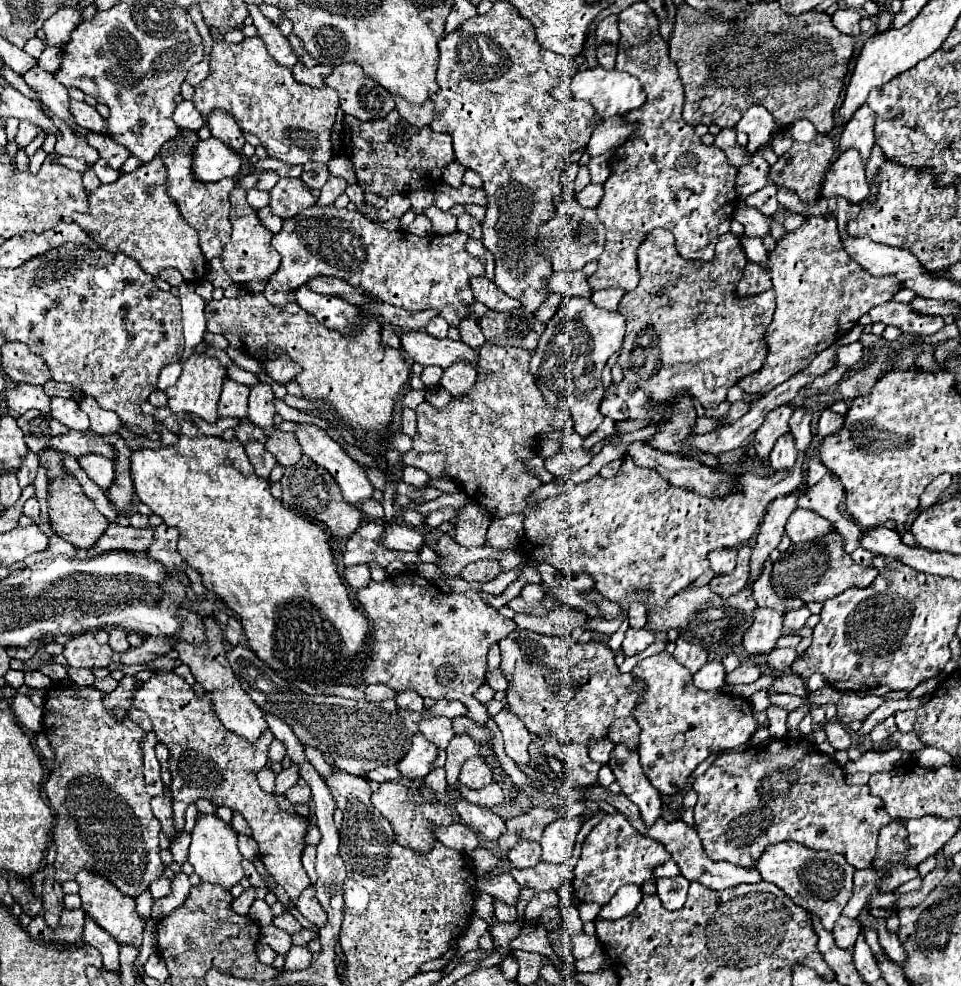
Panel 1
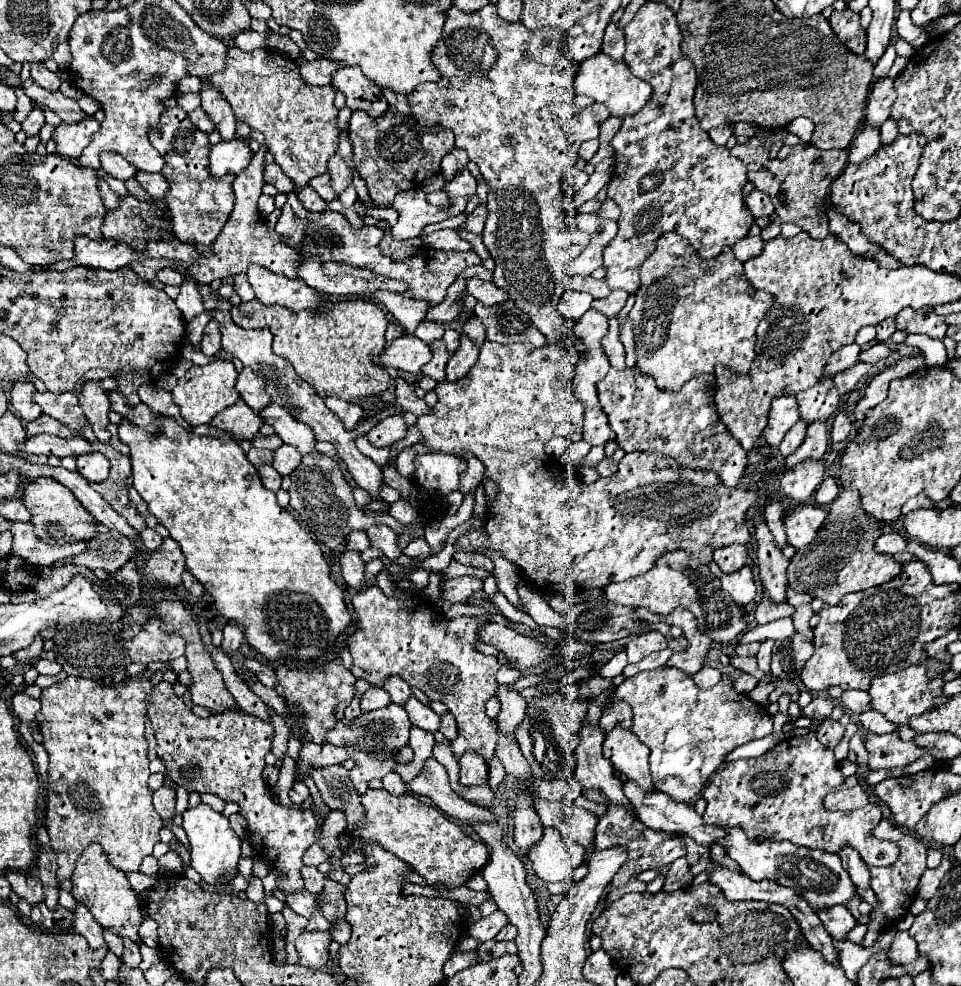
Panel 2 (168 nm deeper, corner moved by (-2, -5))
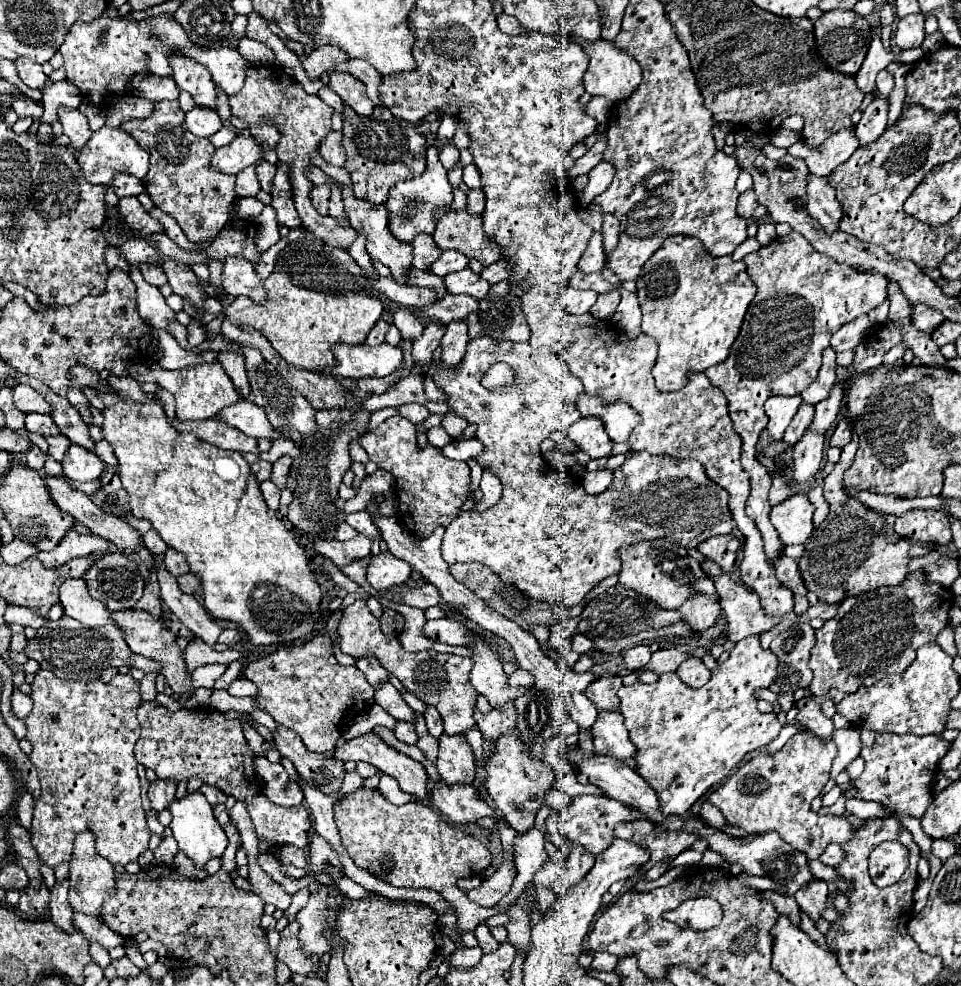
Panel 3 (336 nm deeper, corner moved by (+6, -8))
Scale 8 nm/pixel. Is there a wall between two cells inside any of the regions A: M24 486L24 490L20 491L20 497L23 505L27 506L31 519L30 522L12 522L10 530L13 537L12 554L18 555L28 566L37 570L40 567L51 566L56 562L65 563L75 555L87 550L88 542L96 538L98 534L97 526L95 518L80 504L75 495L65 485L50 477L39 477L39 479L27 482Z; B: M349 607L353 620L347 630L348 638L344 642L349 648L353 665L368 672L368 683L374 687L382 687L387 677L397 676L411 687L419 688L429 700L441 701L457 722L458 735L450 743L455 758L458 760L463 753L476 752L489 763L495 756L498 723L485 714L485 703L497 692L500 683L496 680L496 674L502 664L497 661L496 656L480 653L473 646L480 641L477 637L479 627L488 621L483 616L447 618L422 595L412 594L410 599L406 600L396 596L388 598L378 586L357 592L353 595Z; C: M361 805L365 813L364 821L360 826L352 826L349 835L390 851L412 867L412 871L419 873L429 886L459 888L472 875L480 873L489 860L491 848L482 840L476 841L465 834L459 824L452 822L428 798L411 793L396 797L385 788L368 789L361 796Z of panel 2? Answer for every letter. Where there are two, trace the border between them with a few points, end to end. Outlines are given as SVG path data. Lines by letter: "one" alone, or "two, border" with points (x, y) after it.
A: two, border (30, 522), (34, 534), (45, 542), (54, 545), (78, 540), (87, 542)
B: one
C: one

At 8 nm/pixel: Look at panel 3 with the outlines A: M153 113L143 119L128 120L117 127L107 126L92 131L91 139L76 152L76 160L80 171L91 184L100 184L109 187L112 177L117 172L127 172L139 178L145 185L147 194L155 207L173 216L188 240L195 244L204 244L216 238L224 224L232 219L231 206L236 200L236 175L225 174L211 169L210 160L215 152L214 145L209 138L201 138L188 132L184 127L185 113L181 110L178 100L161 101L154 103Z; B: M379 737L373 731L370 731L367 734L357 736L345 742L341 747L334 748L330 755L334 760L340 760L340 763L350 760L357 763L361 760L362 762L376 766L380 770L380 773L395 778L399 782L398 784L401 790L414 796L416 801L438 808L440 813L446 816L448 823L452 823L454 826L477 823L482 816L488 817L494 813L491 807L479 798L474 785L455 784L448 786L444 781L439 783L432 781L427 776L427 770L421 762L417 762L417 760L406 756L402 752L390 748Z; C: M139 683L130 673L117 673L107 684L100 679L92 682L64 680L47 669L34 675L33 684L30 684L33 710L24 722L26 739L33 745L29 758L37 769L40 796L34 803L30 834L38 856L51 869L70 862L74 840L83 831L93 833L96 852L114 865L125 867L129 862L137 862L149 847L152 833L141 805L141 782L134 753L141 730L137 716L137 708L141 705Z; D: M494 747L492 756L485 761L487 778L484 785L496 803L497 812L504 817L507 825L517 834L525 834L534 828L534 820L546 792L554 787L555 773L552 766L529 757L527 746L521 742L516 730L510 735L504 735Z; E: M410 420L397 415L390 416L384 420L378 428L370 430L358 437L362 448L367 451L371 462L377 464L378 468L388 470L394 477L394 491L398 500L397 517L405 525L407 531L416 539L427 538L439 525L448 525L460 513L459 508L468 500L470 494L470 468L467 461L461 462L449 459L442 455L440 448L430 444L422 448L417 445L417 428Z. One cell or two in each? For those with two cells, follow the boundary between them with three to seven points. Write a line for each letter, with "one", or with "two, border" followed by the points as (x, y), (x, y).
A: two, border (121, 126), (149, 155), (149, 167), (142, 180)
B: two, border (429, 778), (427, 780), (427, 788), (431, 793), (432, 804)
C: one
D: one
E: one

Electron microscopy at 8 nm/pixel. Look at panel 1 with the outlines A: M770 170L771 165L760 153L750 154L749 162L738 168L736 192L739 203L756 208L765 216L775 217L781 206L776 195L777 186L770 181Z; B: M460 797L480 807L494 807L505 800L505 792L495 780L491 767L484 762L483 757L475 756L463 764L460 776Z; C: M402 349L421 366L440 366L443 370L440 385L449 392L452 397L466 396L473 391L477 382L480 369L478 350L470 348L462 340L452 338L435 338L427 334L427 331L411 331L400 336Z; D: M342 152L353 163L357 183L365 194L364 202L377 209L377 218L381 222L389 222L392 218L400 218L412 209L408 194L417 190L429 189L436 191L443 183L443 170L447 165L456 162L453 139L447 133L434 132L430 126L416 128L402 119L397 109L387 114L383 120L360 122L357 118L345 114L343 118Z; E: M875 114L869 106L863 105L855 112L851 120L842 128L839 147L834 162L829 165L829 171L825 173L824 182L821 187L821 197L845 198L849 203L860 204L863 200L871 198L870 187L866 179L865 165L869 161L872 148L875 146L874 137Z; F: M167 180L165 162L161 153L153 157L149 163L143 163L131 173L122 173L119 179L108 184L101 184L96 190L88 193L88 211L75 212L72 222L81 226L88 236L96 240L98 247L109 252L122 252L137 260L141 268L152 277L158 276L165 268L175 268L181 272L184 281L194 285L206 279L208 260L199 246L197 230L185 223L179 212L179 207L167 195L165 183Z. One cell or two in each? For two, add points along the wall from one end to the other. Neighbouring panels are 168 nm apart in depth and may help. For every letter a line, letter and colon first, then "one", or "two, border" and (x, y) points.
A: two, border (770, 182), (766, 182), (754, 191), (745, 202)
B: two, border (495, 780), (479, 789), (471, 789), (460, 783)
C: two, border (478, 370), (468, 361), (460, 359), (443, 371)
D: two, border (407, 195), (392, 194), (377, 209)
E: two, border (837, 153), (854, 148), (864, 165)
F: one

